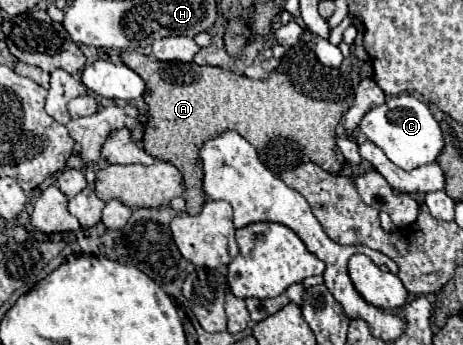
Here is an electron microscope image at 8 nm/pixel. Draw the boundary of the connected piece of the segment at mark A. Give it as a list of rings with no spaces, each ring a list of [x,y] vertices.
[[[298,42],[292,46],[276,72],[272,72],[264,80],[252,80],[242,74],[234,74],[230,70],[222,70],[216,66],[198,66],[194,62],[180,64],[180,62],[158,62],[150,60],[150,56],[138,54],[138,52],[122,52],[120,60],[138,72],[142,80],[146,82],[144,102],[148,106],[148,118],[144,124],[144,138],[142,148],[146,154],[174,164],[182,176],[184,176],[184,198],[186,198],[186,212],[198,214],[202,210],[202,204],[206,202],[204,190],[202,190],[202,168],[198,158],[198,148],[208,140],[214,138],[220,132],[236,130],[242,138],[246,138],[258,152],[260,160],[270,168],[274,174],[280,174],[284,170],[296,168],[302,162],[314,162],[322,170],[330,174],[338,174],[344,158],[340,154],[338,158],[338,146],[336,146],[336,126],[340,124],[342,116],[350,108],[354,100],[354,92],[346,76],[340,74],[336,68],[328,68],[318,62],[314,50],[306,46],[304,42]]]

